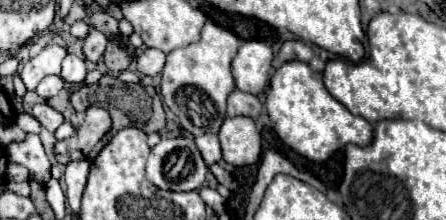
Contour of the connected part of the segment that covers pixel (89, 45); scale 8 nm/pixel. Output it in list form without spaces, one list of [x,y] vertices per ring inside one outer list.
[[[93,28],[93,30],[89,32],[89,36],[85,38],[83,54],[85,54],[85,58],[87,58],[87,60],[97,62],[97,60],[103,56],[105,46],[107,46],[107,36],[105,36],[103,32],[99,32],[99,30],[95,30],[95,28]]]

